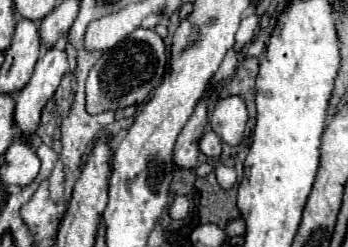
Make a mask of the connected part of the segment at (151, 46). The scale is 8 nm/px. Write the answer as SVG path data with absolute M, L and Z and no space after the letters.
M147 28L133 30L115 48L105 52L91 68L85 88L87 112L99 114L105 110L117 110L117 106L125 108L131 104L143 104L147 96L161 84L165 68L167 56L165 56L165 42L161 40L161 36L155 34L155 30Z

